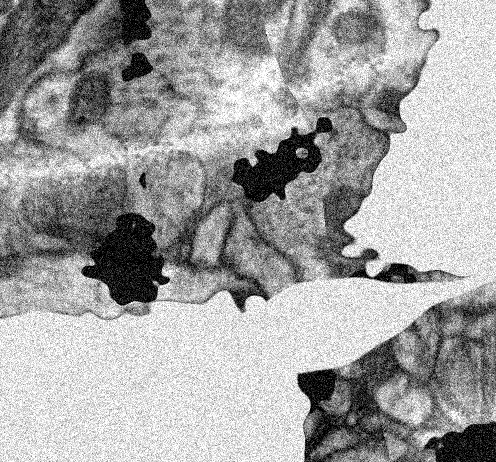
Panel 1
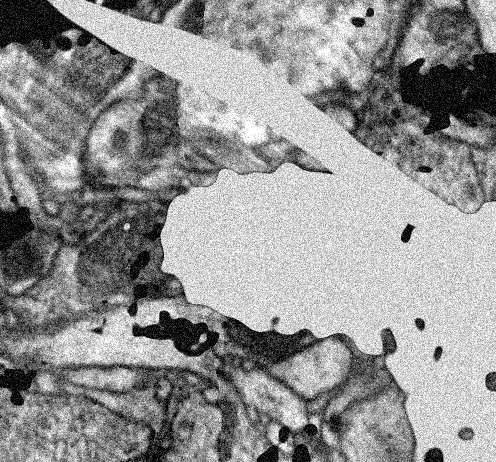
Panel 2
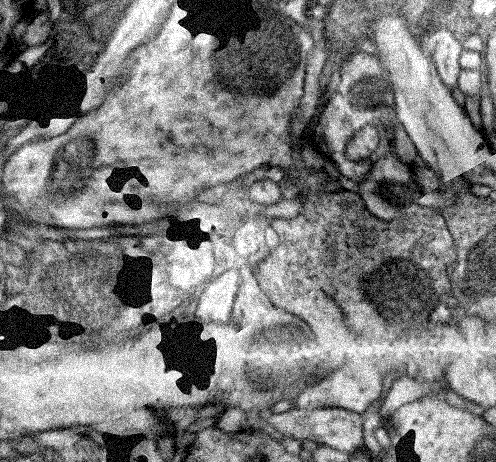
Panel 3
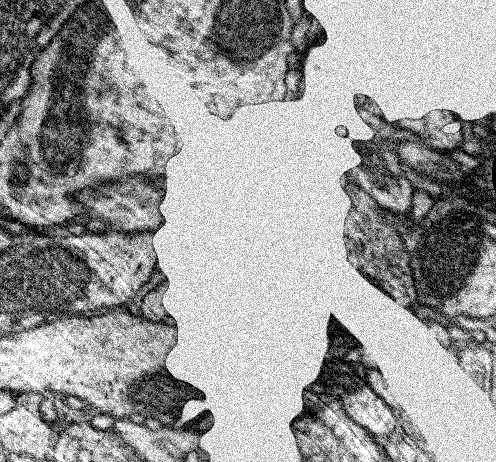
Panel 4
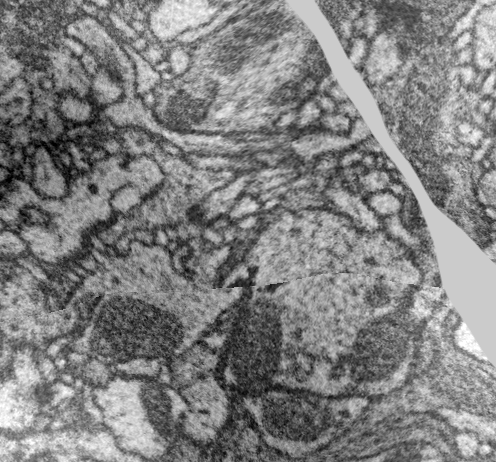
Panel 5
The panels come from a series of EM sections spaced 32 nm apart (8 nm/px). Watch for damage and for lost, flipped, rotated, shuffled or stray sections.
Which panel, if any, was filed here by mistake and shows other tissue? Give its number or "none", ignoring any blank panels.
5

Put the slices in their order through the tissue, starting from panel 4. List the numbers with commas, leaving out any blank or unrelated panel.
4, 2, 1, 3

